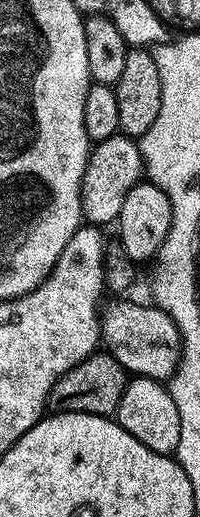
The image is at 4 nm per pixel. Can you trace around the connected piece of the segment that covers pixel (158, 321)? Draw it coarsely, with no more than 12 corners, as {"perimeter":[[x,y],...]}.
{"perimeter":[[114,302],[105,350],[131,376],[169,380],[182,335],[157,305]]}

